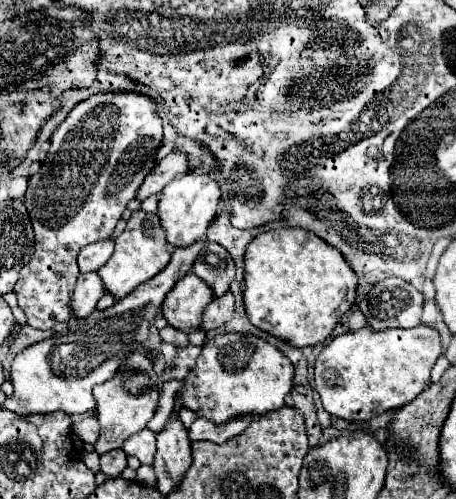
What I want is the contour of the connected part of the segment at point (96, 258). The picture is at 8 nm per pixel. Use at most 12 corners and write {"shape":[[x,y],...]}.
{"shape":[[114,240],[84,246],[80,272],[96,272],[112,256]]}

